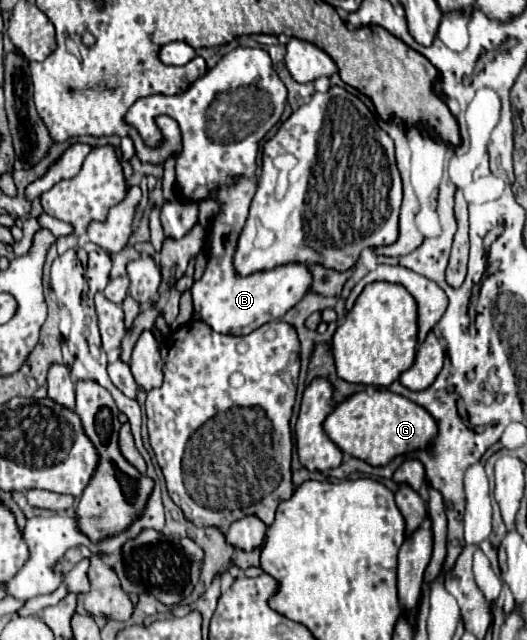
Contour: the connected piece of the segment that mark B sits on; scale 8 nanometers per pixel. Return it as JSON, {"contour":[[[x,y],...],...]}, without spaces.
{"contour":[[[238,179],[232,187],[224,187],[212,193],[214,199],[220,201],[222,209],[218,217],[212,221],[208,235],[208,267],[198,283],[192,285],[194,293],[194,311],[200,313],[202,321],[212,327],[216,333],[226,335],[248,335],[268,321],[280,319],[286,311],[290,311],[306,293],[312,283],[312,275],[308,265],[288,263],[274,267],[270,271],[260,271],[248,277],[238,277],[232,267],[232,255],[236,247],[236,239],[244,227],[250,201],[256,191],[256,179]]]}

